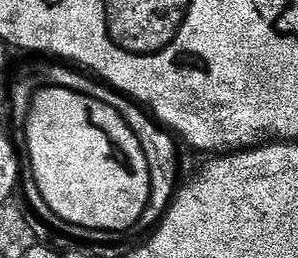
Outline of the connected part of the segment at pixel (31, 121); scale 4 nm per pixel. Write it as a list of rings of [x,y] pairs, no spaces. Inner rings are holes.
[[[53,86],[39,88],[34,99],[30,102],[30,113],[26,115],[26,126],[24,129],[26,152],[30,155],[30,172],[34,175],[35,186],[38,187],[37,195],[44,202],[48,202],[50,209],[64,223],[84,226],[88,230],[100,230],[101,232],[127,232],[140,218],[140,214],[144,214],[144,206],[148,206],[150,201],[150,175],[146,169],[144,150],[140,146],[136,134],[127,126],[124,118],[120,118],[120,114],[115,108],[108,106],[105,99],[99,98],[97,100],[98,98],[94,94],[73,92],[67,88],[55,88]]]

